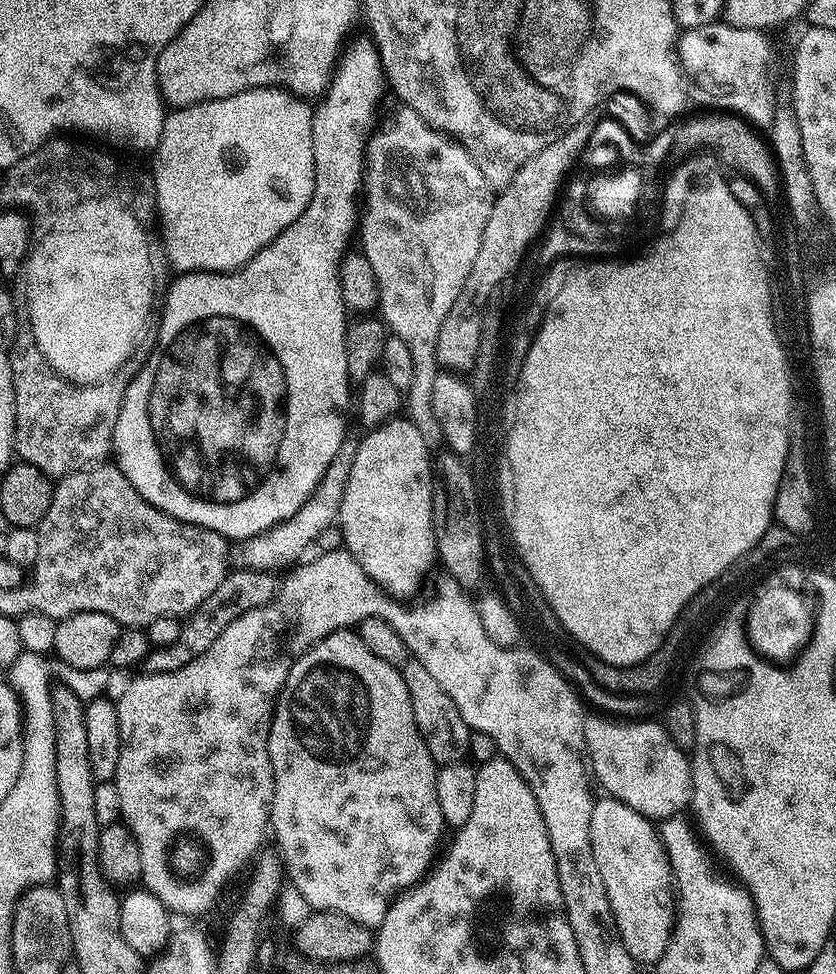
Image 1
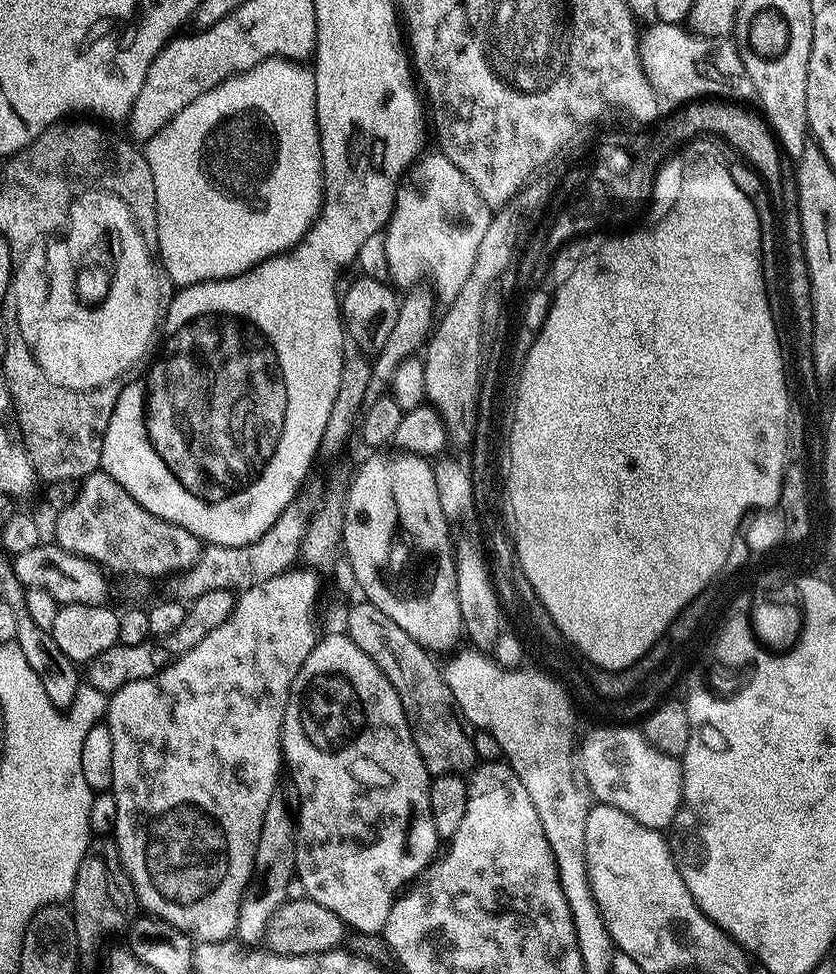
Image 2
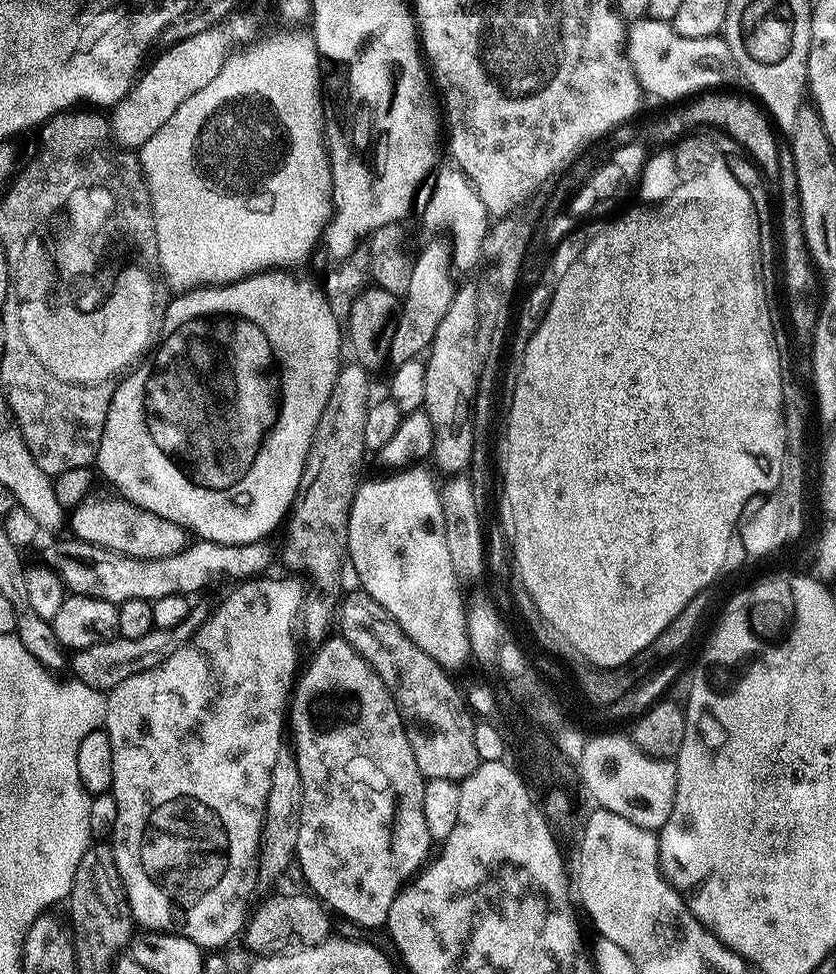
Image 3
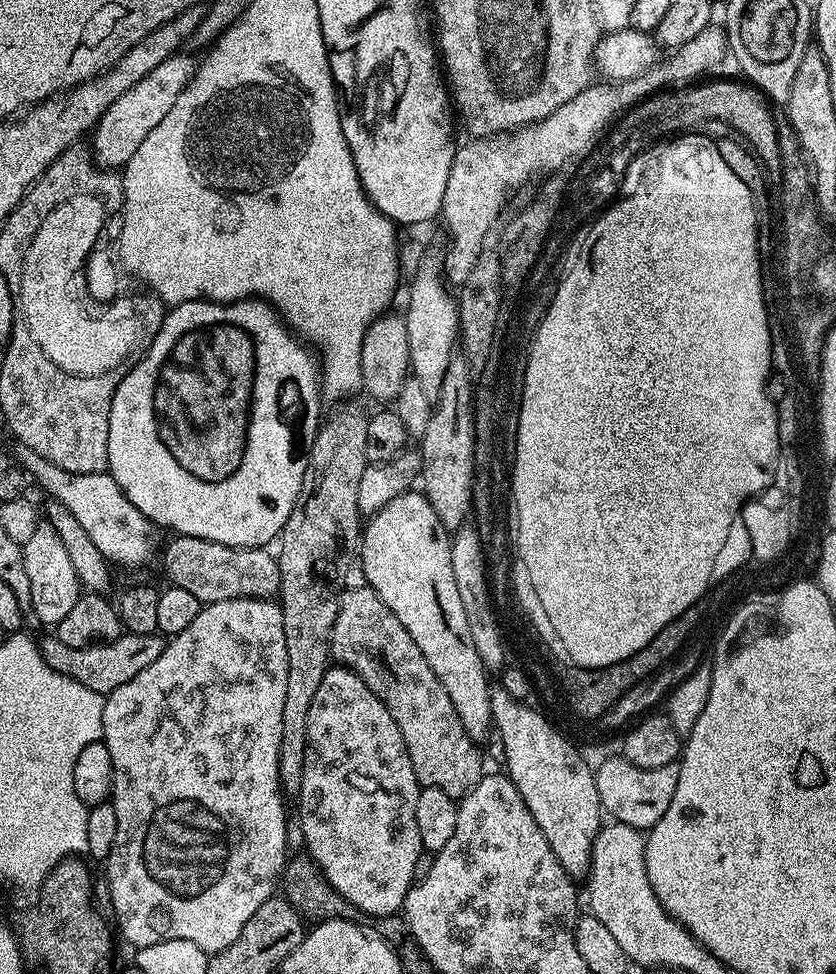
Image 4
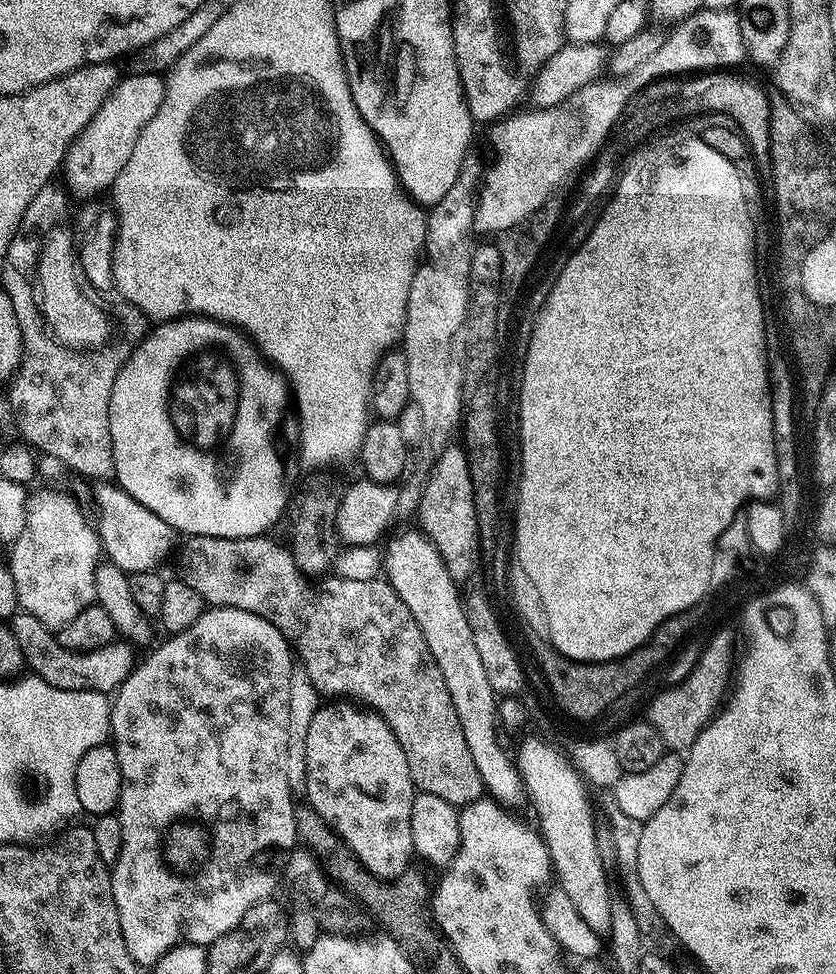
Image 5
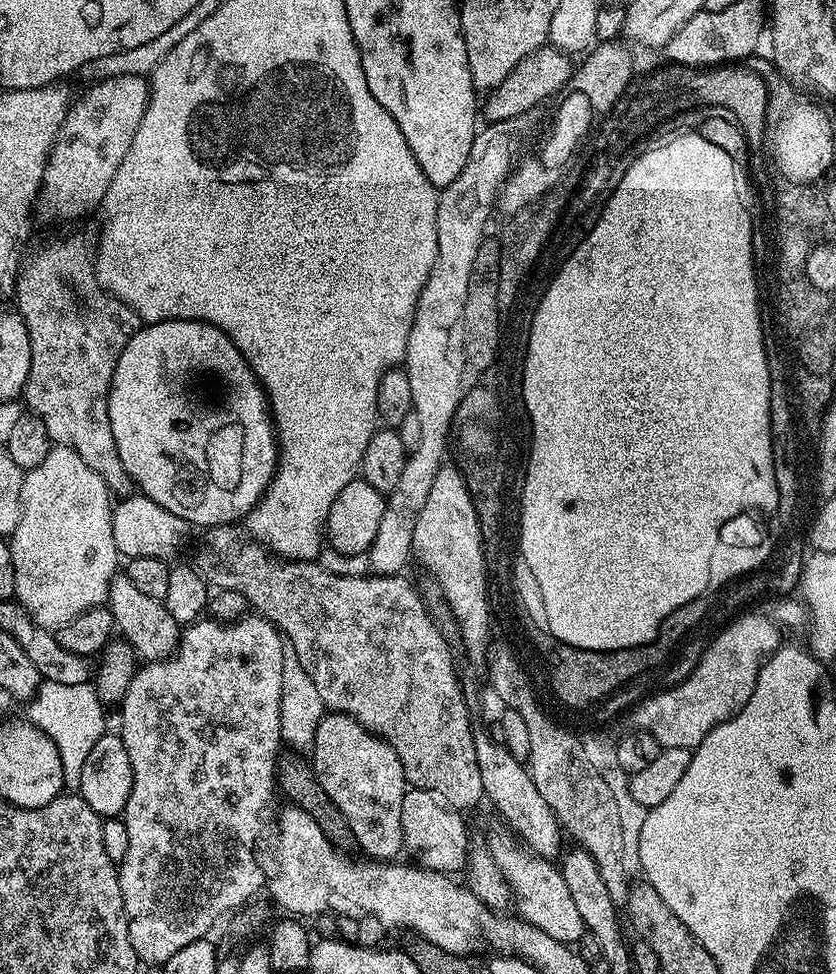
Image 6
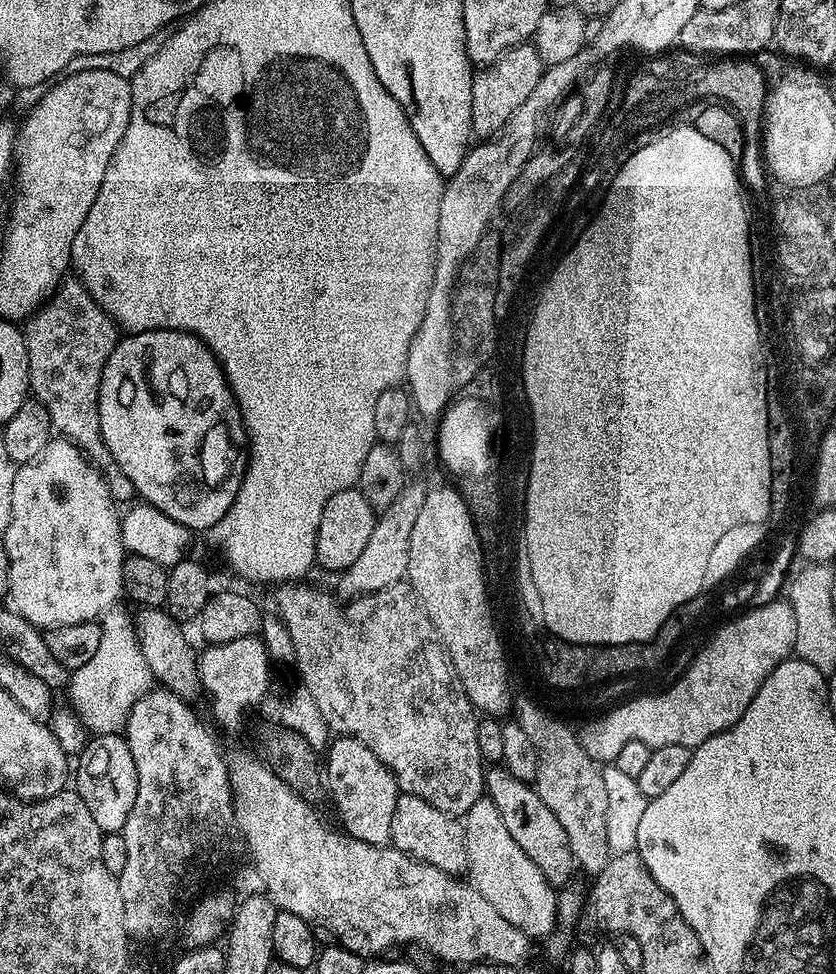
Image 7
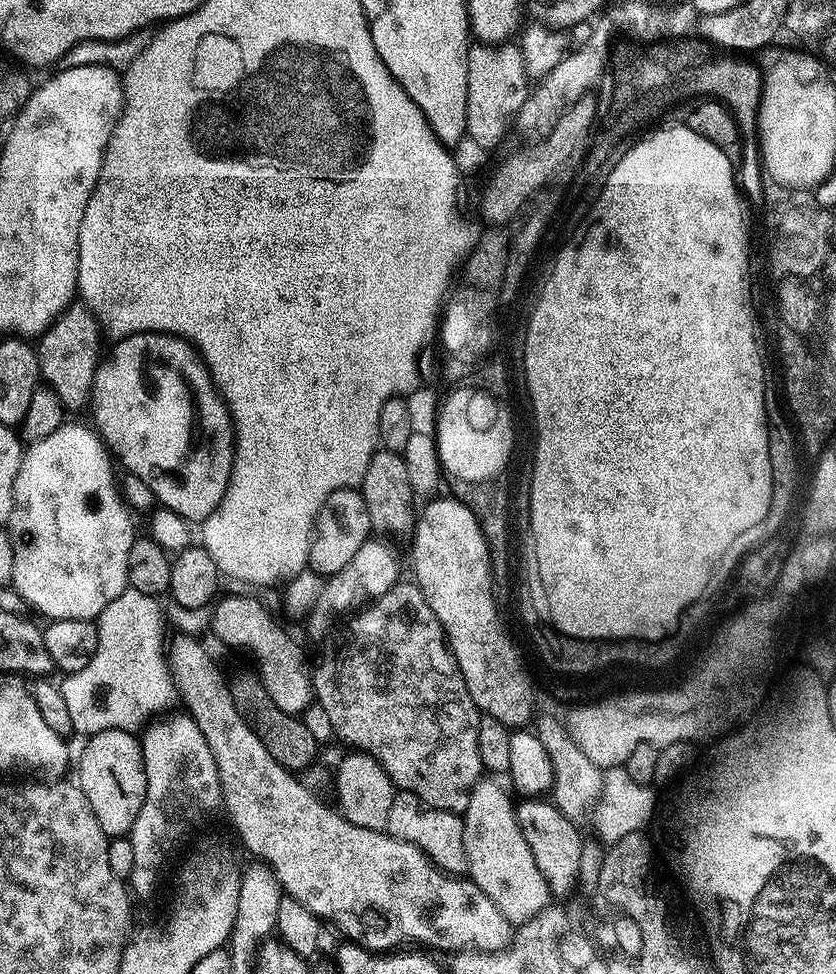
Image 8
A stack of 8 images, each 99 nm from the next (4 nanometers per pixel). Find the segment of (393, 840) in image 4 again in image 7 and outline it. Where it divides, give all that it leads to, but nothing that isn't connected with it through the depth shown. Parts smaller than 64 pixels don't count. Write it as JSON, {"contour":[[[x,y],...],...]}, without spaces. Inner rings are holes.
{"contour":[[[337,735],[327,745],[326,754],[326,792],[332,795],[332,800],[340,811],[339,823],[343,831],[362,842],[387,845],[392,839],[390,822],[394,820],[394,806],[398,795],[392,771],[353,736]]]}

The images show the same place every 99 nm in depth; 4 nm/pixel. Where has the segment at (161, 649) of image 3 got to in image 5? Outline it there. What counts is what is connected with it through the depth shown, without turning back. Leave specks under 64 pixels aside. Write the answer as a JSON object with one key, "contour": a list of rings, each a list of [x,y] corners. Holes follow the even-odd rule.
{"contour":[[[23,610],[12,617],[10,625],[13,636],[17,639],[21,653],[24,655],[24,664],[27,667],[32,667],[29,669],[38,678],[42,678],[58,690],[115,693],[120,684],[126,682],[126,678],[138,663],[137,649],[128,642],[113,642],[89,652],[66,650],[66,646],[62,646],[62,642],[58,642],[56,632],[53,629],[38,622],[38,618],[34,618],[34,614]]]}

